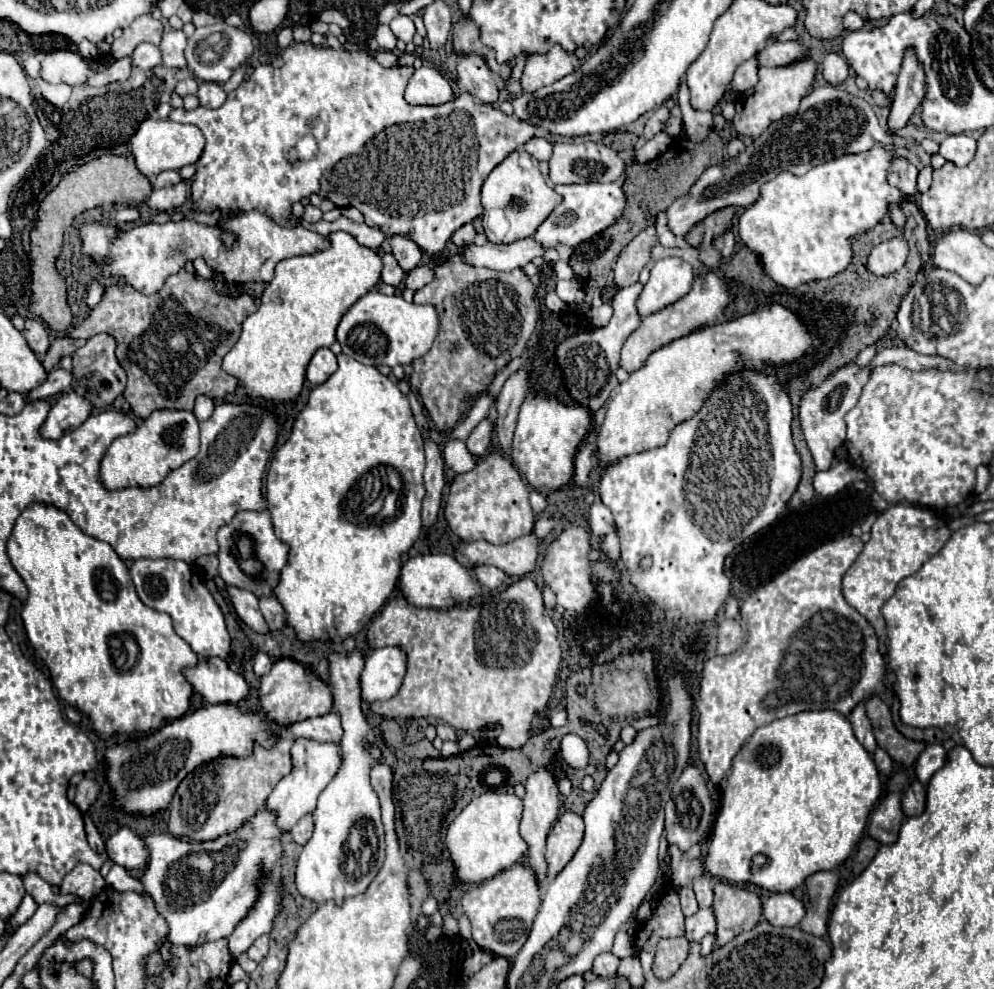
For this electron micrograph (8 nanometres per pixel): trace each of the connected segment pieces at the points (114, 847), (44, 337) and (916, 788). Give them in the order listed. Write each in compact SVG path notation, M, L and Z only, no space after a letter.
M120 828L108 838L106 852L114 864L124 866L126 870L144 868L150 856L146 842L128 828Z
M26 320L26 326L24 326L22 334L24 334L28 346L32 348L32 352L36 352L36 354L44 352L46 354L50 342L48 342L48 332L46 332L42 322L38 322L38 320Z
M914 780L904 792L902 792L902 812L904 816L916 816L922 814L926 804L926 786L918 780Z

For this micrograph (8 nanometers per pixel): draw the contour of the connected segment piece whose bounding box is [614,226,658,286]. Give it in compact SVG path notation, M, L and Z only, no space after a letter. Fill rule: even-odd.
M644 228L618 256L614 266L614 284L616 286L630 286L638 282L640 270L650 262L652 248L658 244L656 228Z

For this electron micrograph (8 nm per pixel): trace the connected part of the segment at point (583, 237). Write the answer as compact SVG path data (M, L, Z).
M618 182L568 184L568 186L554 186L554 190L562 196L562 202L552 210L552 214L538 226L538 230L532 236L544 248L558 248L560 244L578 246L580 242L590 240L594 234L600 234L610 224L614 224L622 216L626 204L622 186Z

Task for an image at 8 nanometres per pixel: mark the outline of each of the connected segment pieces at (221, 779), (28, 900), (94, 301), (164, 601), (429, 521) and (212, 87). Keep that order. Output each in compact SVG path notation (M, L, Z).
M280 734L276 746L270 750L254 746L252 756L248 758L220 758L218 762L208 762L190 772L178 786L170 804L168 832L176 838L204 842L228 834L242 826L242 822L248 822L254 812L264 806L270 790L280 782L280 778L290 772L292 742L292 736Z
M24 896L22 899L22 904L20 904L20 908L18 908L18 912L10 918L10 924L12 924L12 928L16 930L18 926L22 926L32 914L34 914L34 910L38 908L38 904L32 900L32 896Z
M94 280L92 282L92 286L90 286L90 290L88 290L88 298L86 298L86 304L90 306L90 308L94 308L94 306L98 306L98 302L102 300L102 292L104 288L102 288L102 282L98 282L98 280Z
M142 558L134 560L134 564L130 566L130 576L140 600L152 610L170 614L174 620L176 634L192 648L192 652L198 658L210 658L210 656L226 658L230 654L230 636L226 630L224 614L190 564L172 558L160 558L160 560Z
M424 440L424 450L426 450L426 470L424 470L426 496L424 496L424 508L422 508L422 522L424 522L424 528L428 528L434 524L440 510L440 502L442 502L444 460L438 446L432 440Z
M200 82L198 98L200 98L200 106L204 108L220 108L226 102L226 92L216 82Z

